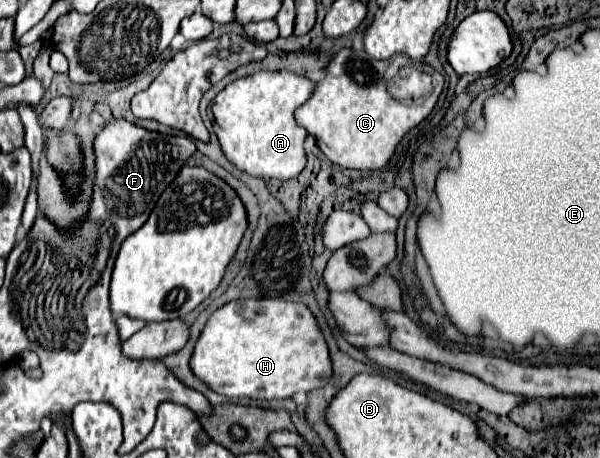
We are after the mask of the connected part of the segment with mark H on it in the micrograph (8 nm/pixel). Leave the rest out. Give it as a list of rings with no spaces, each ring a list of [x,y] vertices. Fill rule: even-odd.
[[[237,299],[213,311],[193,347],[189,367],[199,381],[227,399],[287,399],[297,391],[323,387],[331,377],[327,343],[313,315],[305,305],[283,299]]]

